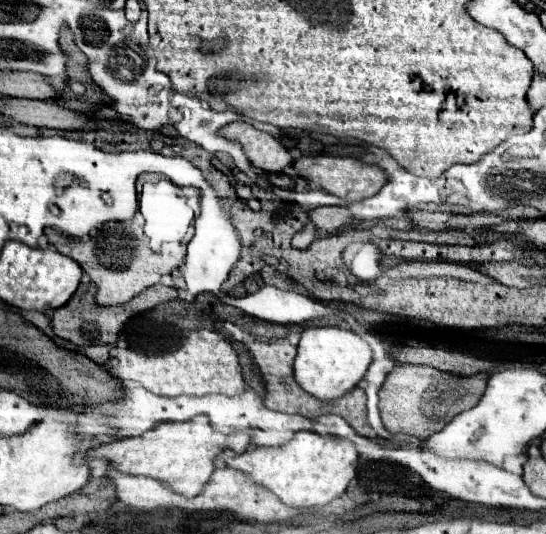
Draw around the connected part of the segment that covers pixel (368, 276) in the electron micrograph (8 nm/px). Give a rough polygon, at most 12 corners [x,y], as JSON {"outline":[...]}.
{"outline":[[350,244],[344,264],[362,282],[382,274],[374,244]]}

